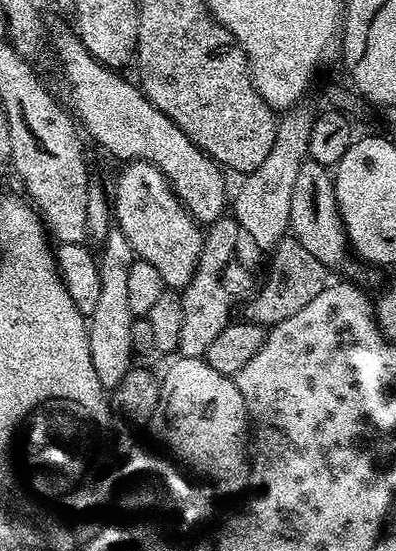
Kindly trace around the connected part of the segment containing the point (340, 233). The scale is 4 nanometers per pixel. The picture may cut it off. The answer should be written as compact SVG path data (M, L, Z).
M307 158L296 174L296 186L292 186L292 210L290 211L289 231L298 239L300 246L317 258L319 265L326 268L346 268L347 277L354 278L359 265L350 264L351 253L348 251L346 231L338 213L338 203L334 193L334 178L331 169Z

